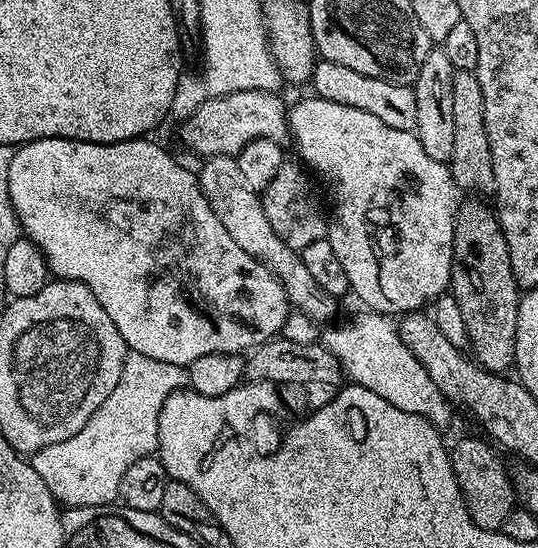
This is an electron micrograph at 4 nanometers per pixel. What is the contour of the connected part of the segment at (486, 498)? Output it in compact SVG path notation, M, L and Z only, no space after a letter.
M466 436L463 440L456 441L450 448L450 461L464 502L468 506L468 514L472 514L472 522L476 522L476 526L484 530L496 532L502 529L504 520L516 507L516 493L511 473L508 468L506 472L505 462L498 457L499 449L493 443L482 440Z

